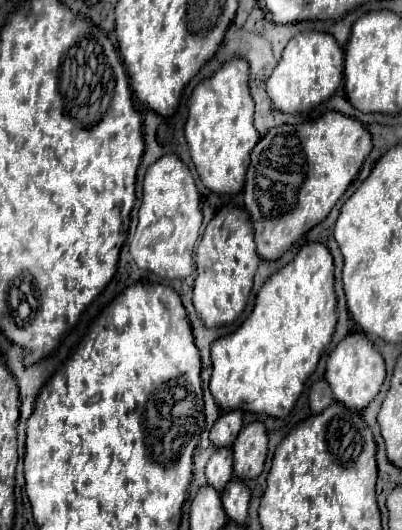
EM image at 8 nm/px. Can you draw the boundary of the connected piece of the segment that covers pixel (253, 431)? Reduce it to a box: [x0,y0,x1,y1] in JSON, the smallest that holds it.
[234,421,268,479]

